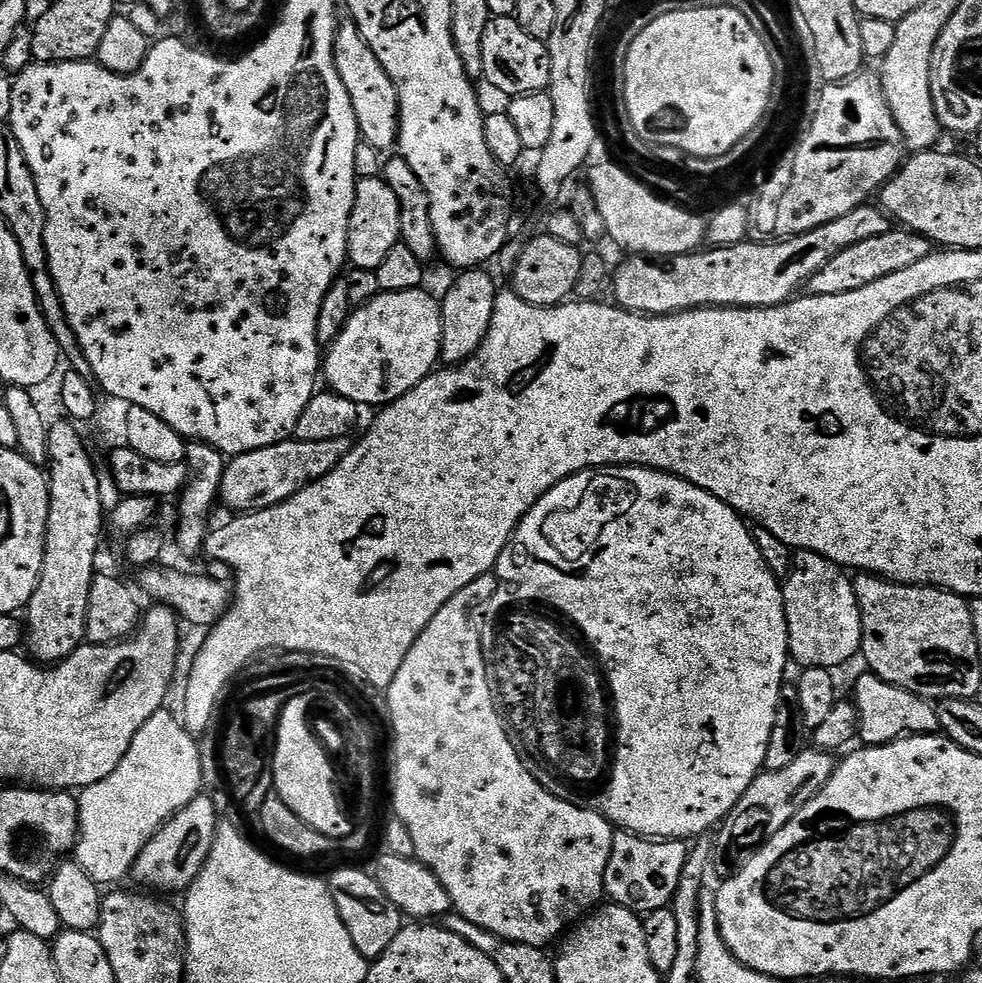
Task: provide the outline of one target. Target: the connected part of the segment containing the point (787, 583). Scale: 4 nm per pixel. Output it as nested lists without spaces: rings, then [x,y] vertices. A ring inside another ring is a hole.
[[[797,551],[792,572],[783,581],[784,613],[788,627],[788,651],[801,669],[836,670],[839,664],[857,659],[862,642],[862,618],[849,573],[839,564],[813,552]]]

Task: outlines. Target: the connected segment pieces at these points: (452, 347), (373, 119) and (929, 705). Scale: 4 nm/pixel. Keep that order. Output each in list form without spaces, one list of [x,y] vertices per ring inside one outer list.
[[[464,270],[448,288],[444,300],[439,301],[442,318],[442,342],[440,360],[445,365],[455,366],[466,362],[482,346],[486,330],[490,330],[490,318],[494,318],[494,306],[498,285],[484,273],[484,270]]]
[[[345,22],[337,27],[334,66],[338,70],[338,78],[342,78],[342,86],[346,86],[346,94],[350,94],[350,106],[354,106],[354,118],[358,122],[361,141],[374,146],[382,154],[395,149],[400,138],[398,90],[394,82],[390,82],[390,74],[382,70],[382,62],[378,62],[374,50],[370,50],[370,42],[362,38],[356,24]]]
[[[863,674],[856,680],[856,718],[858,736],[865,745],[889,744],[903,736],[930,736],[940,732],[936,704],[921,696],[910,694],[890,682],[882,682],[877,676]]]

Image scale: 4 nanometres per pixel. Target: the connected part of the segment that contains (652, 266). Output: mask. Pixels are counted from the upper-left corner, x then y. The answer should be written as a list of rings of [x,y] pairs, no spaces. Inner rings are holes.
[[[869,202],[850,210],[850,214],[842,214],[842,218],[834,218],[834,222],[826,222],[826,226],[786,240],[712,246],[709,252],[697,250],[687,256],[653,258],[632,254],[617,268],[615,265],[610,292],[616,295],[619,307],[639,316],[669,316],[694,308],[773,308],[793,299],[834,254],[842,254],[846,246],[858,246],[858,242],[878,238],[893,228],[884,209]]]

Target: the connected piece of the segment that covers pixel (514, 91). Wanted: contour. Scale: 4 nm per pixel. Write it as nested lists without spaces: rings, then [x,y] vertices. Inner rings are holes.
[[[493,16],[482,34],[483,79],[492,88],[505,92],[505,97],[525,96],[535,92],[548,92],[552,86],[552,67],[547,43],[530,38],[515,16]]]

